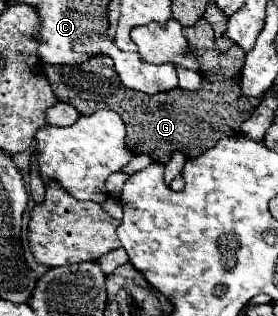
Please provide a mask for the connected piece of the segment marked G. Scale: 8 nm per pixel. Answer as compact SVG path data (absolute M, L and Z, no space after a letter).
M200 18L196 26L186 26L182 32L190 46L196 48L196 58L202 64L202 84L196 92L174 88L164 94L144 94L130 90L120 82L112 60L104 54L92 56L80 66L44 66L44 74L50 80L56 98L72 104L80 114L88 116L102 108L118 112L126 124L126 144L132 154L146 154L160 164L166 164L174 150L180 150L186 158L196 158L210 146L216 146L224 134L238 136L242 122L252 114L260 98L248 100L240 94L244 50L238 44L234 44L228 54L220 54L214 44L212 26L204 18Z

